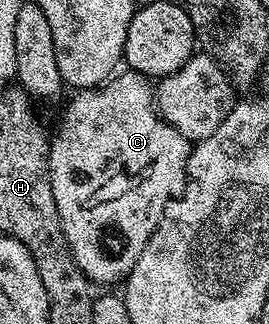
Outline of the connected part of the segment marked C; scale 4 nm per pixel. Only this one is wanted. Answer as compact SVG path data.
M125 69L123 73L117 73L111 80L91 90L73 93L73 98L69 100L68 107L65 108L64 115L60 118L60 127L57 128L56 134L54 130L54 137L51 139L48 149L50 188L54 194L54 204L58 210L60 227L64 233L68 251L72 254L72 263L92 284L96 284L96 282L117 282L120 284L127 279L134 264L138 264L138 256L142 256L142 248L146 248L150 236L158 228L158 224L162 220L162 212L168 207L169 202L184 189L188 173L190 142L171 124L161 118L154 101L153 83L145 75L138 74L134 70Z

